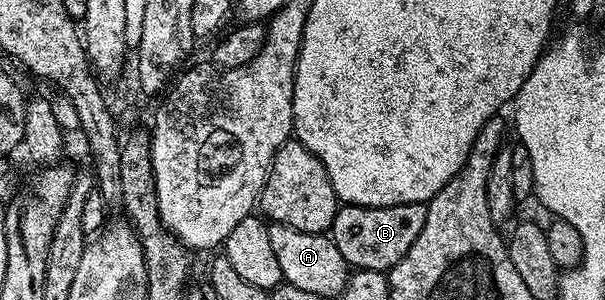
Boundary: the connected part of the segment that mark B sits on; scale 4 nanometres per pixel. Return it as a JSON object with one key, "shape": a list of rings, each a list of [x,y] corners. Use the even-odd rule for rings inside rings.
{"shape":[[[408,203],[373,209],[367,205],[343,204],[334,216],[332,236],[346,264],[358,271],[389,271],[405,257],[420,235],[426,218],[426,205]]]}

